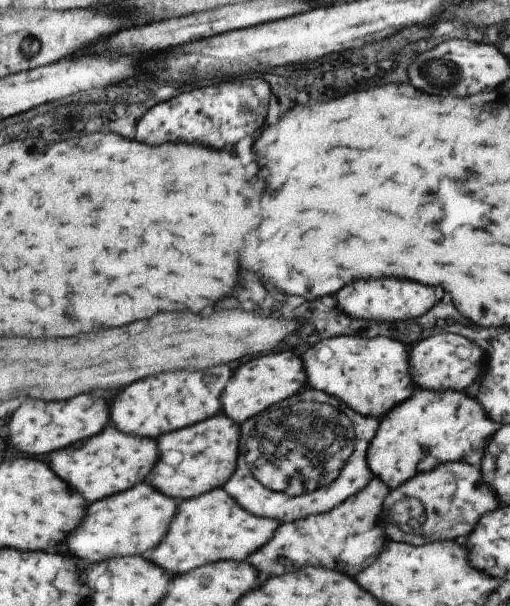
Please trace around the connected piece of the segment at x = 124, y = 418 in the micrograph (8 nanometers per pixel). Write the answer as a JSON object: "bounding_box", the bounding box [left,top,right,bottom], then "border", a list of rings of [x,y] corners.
{"bounding_box":[112,365,230,437],"border":[[[220,365],[206,371],[170,371],[146,377],[128,385],[112,403],[112,423],[122,431],[138,437],[158,437],[170,431],[194,425],[212,415],[220,414],[220,395],[230,379],[230,369]]]}

